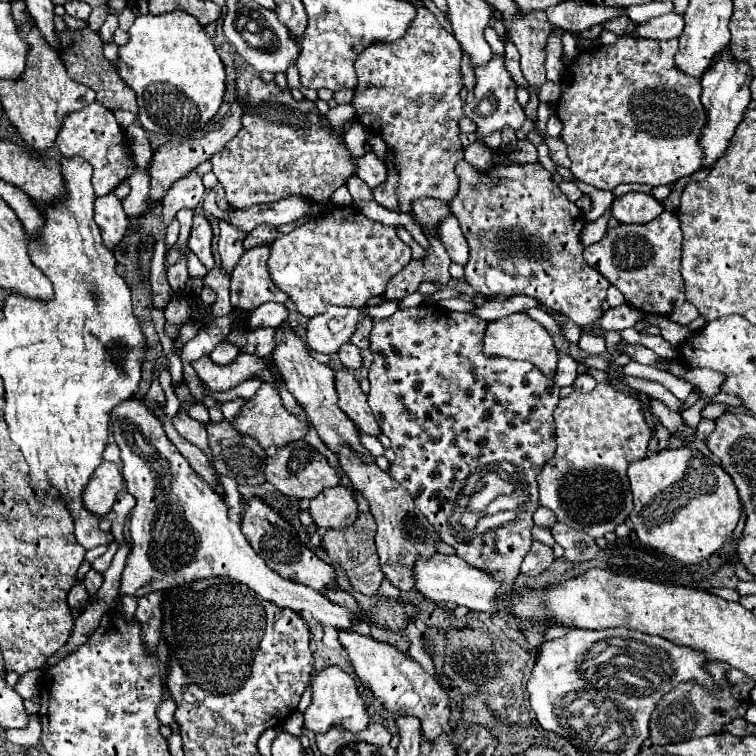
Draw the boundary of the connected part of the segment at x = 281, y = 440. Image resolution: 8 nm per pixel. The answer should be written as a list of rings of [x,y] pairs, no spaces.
[[[270,380],[264,382],[260,386],[260,390],[254,394],[254,398],[250,398],[244,408],[240,410],[238,418],[232,422],[236,426],[236,430],[240,434],[250,434],[254,436],[262,448],[270,448],[270,446],[282,446],[282,444],[290,444],[294,440],[300,440],[306,436],[310,424],[306,420],[300,420],[296,416],[292,416],[286,406],[282,404],[282,398],[278,394],[278,382]]]

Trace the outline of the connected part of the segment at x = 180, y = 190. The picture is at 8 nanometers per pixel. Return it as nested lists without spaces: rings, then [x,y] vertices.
[[[190,172],[184,178],[176,180],[176,184],[172,184],[172,188],[163,198],[162,218],[164,218],[165,224],[170,224],[182,208],[194,210],[203,200],[205,191],[205,186],[202,186],[202,178],[196,172]]]

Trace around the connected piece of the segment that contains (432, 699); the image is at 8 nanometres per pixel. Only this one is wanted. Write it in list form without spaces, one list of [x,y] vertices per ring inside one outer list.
[[[340,630],[340,642],[364,686],[372,690],[386,712],[394,716],[416,716],[422,722],[422,738],[432,742],[444,730],[450,720],[450,700],[446,690],[422,670],[422,666],[410,656],[398,652],[386,642],[378,642],[372,636],[362,636],[352,630]]]

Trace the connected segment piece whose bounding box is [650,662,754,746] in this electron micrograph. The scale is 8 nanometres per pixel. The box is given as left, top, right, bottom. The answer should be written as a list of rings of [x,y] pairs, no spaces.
[[[710,662],[708,672],[712,672],[718,692],[710,692],[696,682],[680,684],[672,692],[668,692],[656,706],[650,718],[650,742],[654,746],[660,744],[672,744],[672,742],[686,742],[690,738],[716,734],[722,730],[724,724],[742,718],[748,702],[750,702],[750,690],[754,688],[754,680],[750,676],[744,676],[740,670],[732,668],[724,662]]]

